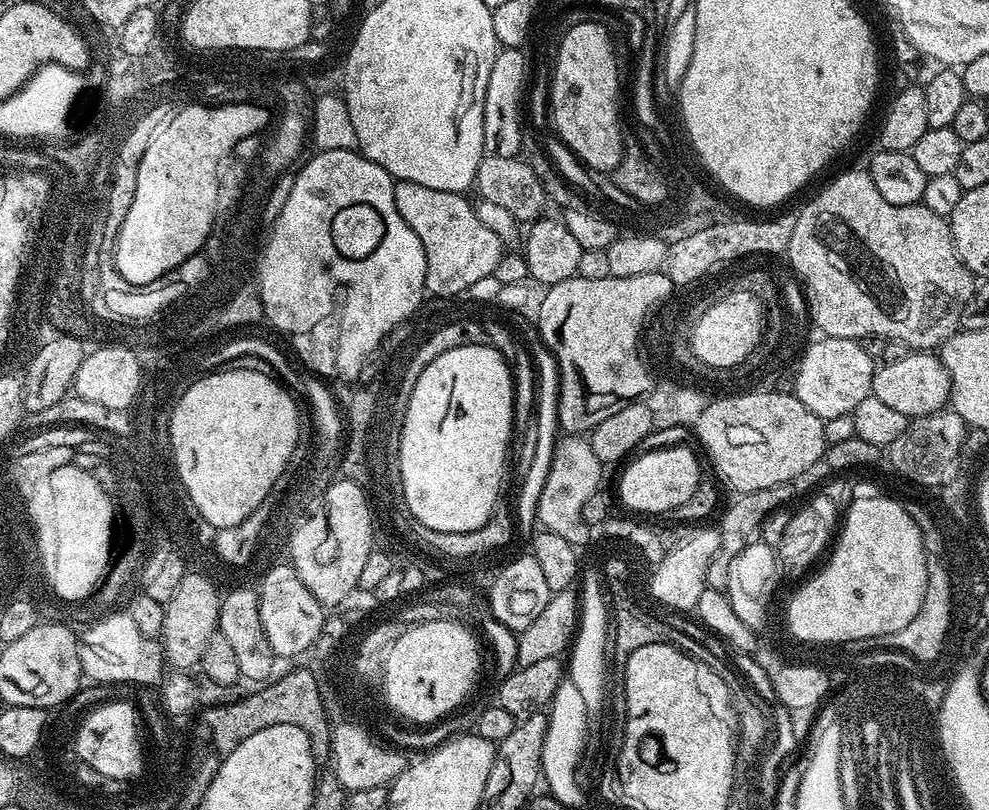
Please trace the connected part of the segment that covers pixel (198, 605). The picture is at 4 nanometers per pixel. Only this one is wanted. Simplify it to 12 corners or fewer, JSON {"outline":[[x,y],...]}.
{"outline":[[185,571],[163,605],[169,669],[201,663],[218,630],[221,593]]}

